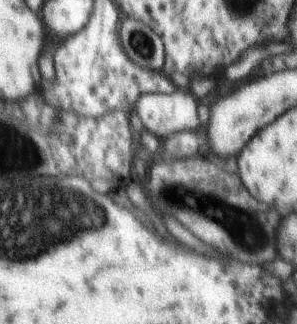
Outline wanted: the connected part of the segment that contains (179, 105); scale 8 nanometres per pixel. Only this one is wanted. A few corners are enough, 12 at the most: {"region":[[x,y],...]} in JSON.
{"region":[[188,89],[144,93],[143,126],[159,141],[200,125]]}

